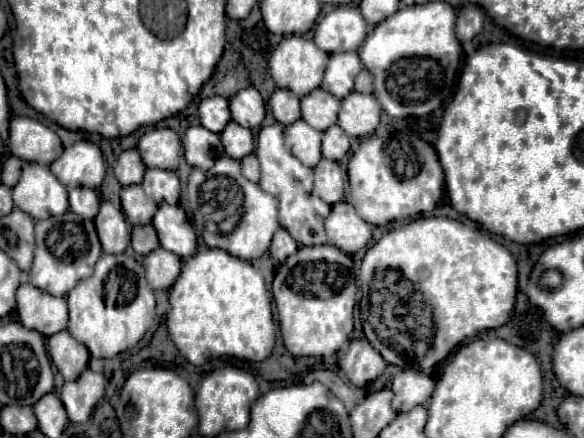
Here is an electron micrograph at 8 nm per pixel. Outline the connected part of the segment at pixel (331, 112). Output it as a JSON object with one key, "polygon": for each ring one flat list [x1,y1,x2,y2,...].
{"polygon":[[316,89,302,97,302,119,318,131,326,131,328,127,332,127,336,123,338,111,340,101,322,89]]}

